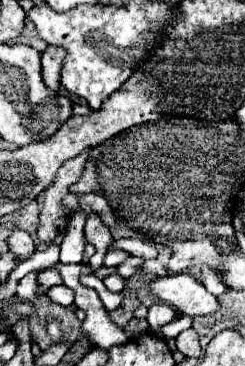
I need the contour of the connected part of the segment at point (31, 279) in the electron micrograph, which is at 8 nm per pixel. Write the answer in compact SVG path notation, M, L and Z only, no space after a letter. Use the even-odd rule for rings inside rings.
M29 272L25 278L19 280L17 284L17 294L21 300L33 300L35 297L40 297L41 294L38 293L39 282L37 282L37 276L39 272Z

